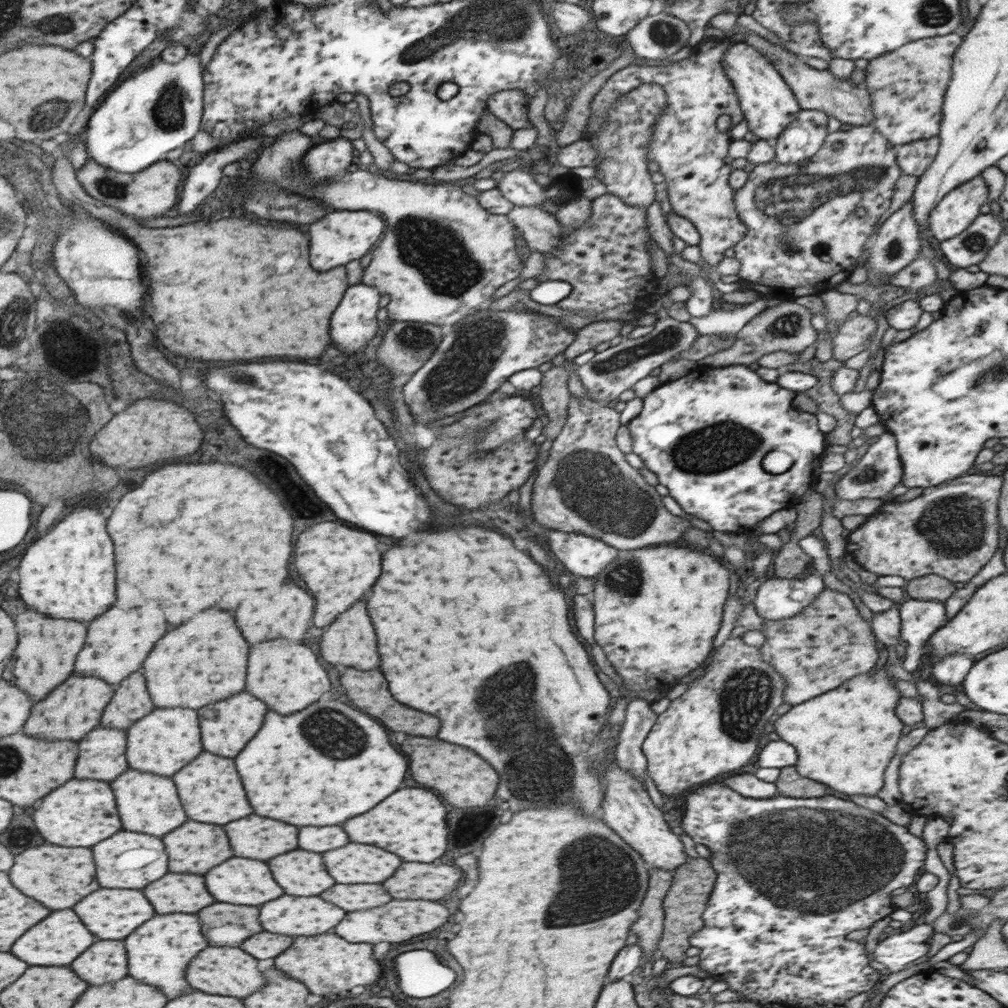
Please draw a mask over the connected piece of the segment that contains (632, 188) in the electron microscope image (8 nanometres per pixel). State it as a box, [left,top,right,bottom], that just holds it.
[584,83,665,209]

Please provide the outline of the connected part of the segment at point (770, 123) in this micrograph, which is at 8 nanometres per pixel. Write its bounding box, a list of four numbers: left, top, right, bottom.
[721,38,803,142]

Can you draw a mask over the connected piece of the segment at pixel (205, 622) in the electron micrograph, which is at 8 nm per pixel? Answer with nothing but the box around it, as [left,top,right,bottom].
[144,610,248,710]

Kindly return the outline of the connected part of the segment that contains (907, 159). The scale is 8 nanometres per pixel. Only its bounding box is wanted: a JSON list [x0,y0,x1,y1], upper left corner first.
[896,136,940,176]

